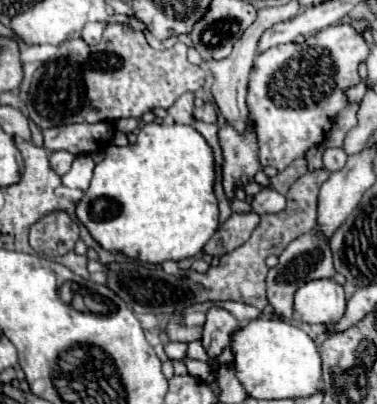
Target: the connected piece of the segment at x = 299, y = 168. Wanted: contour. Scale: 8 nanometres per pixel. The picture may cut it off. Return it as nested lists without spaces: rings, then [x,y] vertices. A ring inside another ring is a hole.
[[[298,158],[298,160],[294,160],[294,164],[290,164],[286,170],[282,170],[282,172],[278,172],[274,178],[270,178],[272,188],[278,190],[278,192],[282,192],[282,194],[286,194],[288,188],[290,188],[300,176],[304,176],[306,172],[308,172],[308,170],[306,170],[306,160],[304,160],[304,158]]]

